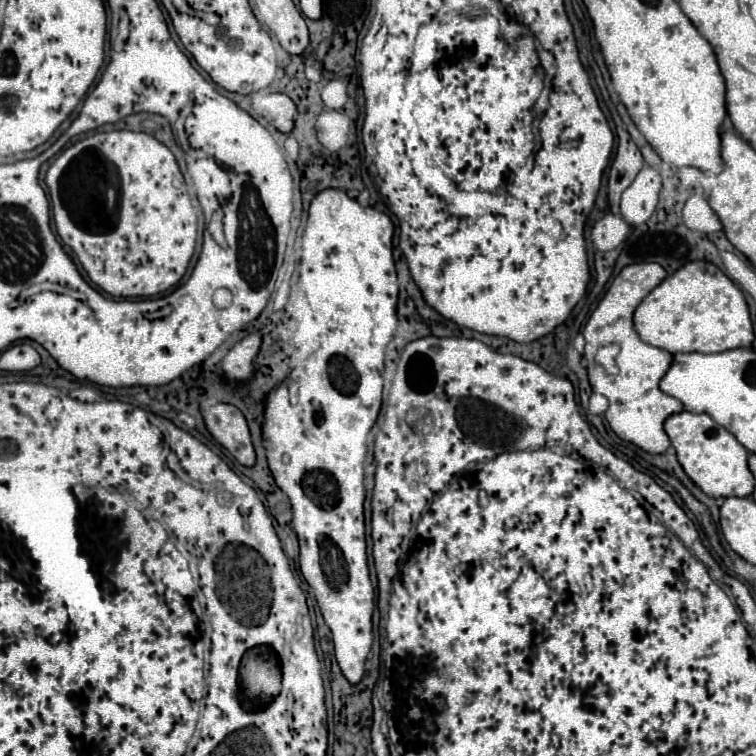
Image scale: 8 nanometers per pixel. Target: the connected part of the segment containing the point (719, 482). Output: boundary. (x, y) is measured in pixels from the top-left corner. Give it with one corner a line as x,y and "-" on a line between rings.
689,411
675,413
665,421
665,433
677,451
677,459
693,483
709,497
749,497
755,479
747,467
747,449
725,427
717,425
709,415

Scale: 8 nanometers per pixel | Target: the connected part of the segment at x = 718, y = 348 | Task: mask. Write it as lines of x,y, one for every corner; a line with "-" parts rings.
691,261
663,279
637,307
639,337
669,353
721,353
753,343
753,323
741,289
713,263

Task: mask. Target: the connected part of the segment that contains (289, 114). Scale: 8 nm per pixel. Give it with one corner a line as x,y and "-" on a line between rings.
253,93
253,109
257,115
265,117
269,125
273,125
281,133
291,133
295,125
297,107
291,97
283,93

